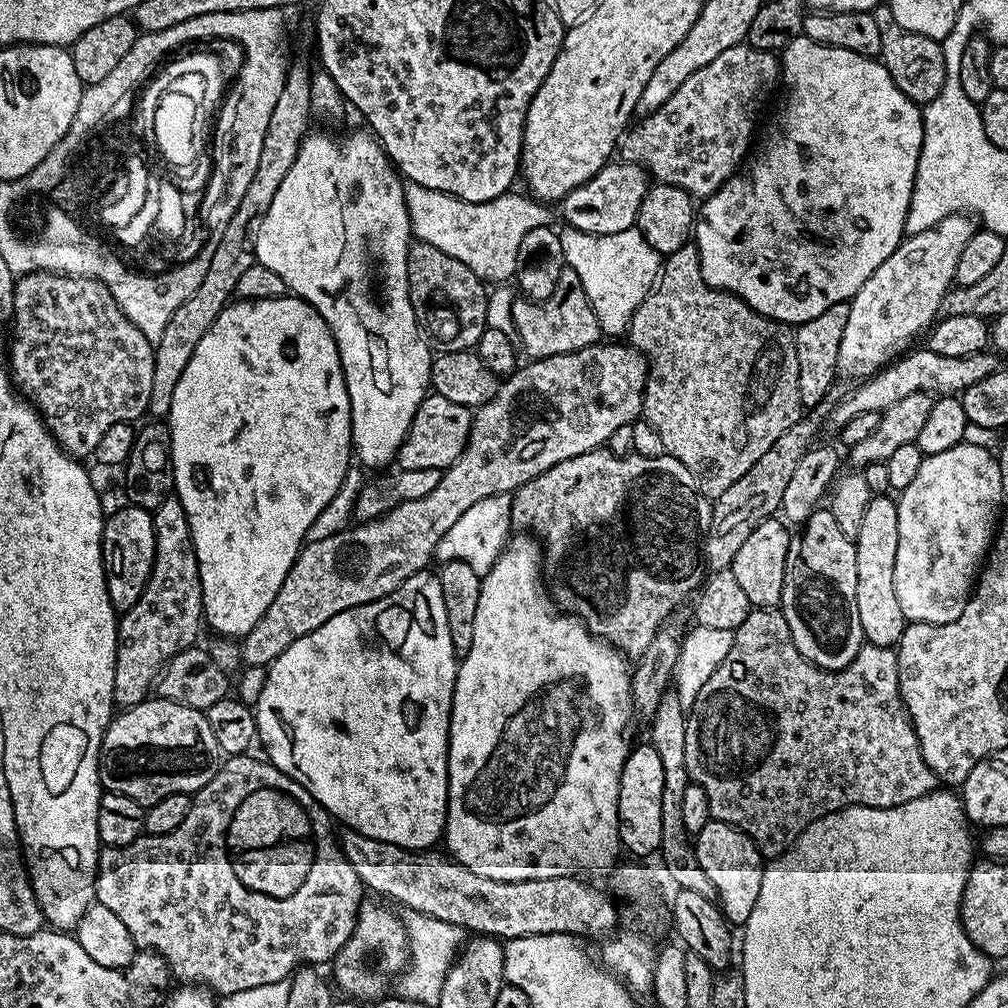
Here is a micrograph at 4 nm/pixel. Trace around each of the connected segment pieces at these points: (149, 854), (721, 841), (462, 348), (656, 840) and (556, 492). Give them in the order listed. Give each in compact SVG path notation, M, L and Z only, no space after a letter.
M252 755L230 756L221 763L220 772L214 774L214 778L210 778L210 782L206 782L206 786L202 786L202 790L192 796L190 814L186 814L178 830L161 836L145 834L121 848L101 847L100 861L96 867L95 903L107 906L126 925L137 949L157 952L168 964L169 973L175 979L176 976L180 979L181 985L203 986L220 998L256 986L265 986L266 983L287 980L301 966L327 965L335 960L338 950L342 950L350 934L354 934L360 905L366 896L364 883L354 866L344 857L337 833L332 833L333 817L302 785L294 782L294 778L278 770L267 759Z
M713 819L709 820L706 826L702 826L700 832L695 833L694 843L696 845L696 857L698 862L702 862L702 870L706 870L706 878L710 878L710 882L714 882L716 900L720 905L720 911L728 919L729 925L743 926L750 918L750 913L754 911L754 902L758 902L758 890L762 890L762 874L766 867L756 844L745 832L739 832L734 826Z
M419 239L408 245L406 279L408 297L423 335L437 349L446 352L467 352L475 349L478 338L482 338L488 327L488 292L485 282L476 277L469 266Z
M644 742L629 751L622 766L620 793L618 794L620 815L620 843L636 856L659 853L662 842L662 758L651 742Z
M607 446L595 448L586 454L566 458L566 462L558 462L558 466L538 474L538 478L526 482L521 488L517 488L515 492L511 493L511 498L513 529L519 530L521 528L520 532L524 534L533 532L534 535L540 536L541 542L544 543L544 548L542 547L542 576L546 581L546 592L551 603L558 606L561 613L581 620L593 636L605 640L613 648L624 653L625 657L639 658L643 655L646 648L650 646L650 642L654 642L654 634L671 617L668 615L688 595L691 597L701 587L702 549L704 537L708 535L708 527L712 521L713 501L702 495L690 474L690 470L686 470L686 466L682 466L682 462L678 462L678 458L667 454L654 458L635 454L619 456L611 452Z

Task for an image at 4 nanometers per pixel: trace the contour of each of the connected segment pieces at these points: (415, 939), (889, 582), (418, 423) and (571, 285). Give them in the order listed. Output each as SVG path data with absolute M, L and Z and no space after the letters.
M405 911L402 916L404 929L408 931L410 959L398 980L399 995L414 998L414 1002L426 1002L429 1006L439 1005L442 982L466 940L464 929L450 922L442 922L421 912Z
M873 495L870 506L866 506L862 530L858 530L858 534L854 538L856 565L858 566L858 622L862 622L862 634L867 643L887 648L896 648L899 645L906 627L902 606L898 602L898 593L894 590L894 558L898 558L898 510L896 505L897 501L891 495Z
M435 394L425 396L424 401L420 403L414 414L414 422L410 422L410 430L396 454L395 463L406 470L434 470L435 468L443 470L449 468L460 457L470 438L473 415L473 409L458 406L458 402L450 402L450 398L442 398Z
M565 267L560 272L558 286L554 286L554 294L548 300L533 302L527 298L516 298L512 302L515 339L519 347L524 348L532 358L557 356L574 350L582 350L586 346L597 343L602 333L598 326L598 318L586 298L586 290L582 290L582 282L574 270Z

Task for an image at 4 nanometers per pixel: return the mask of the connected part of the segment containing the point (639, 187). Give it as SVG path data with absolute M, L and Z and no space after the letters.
M609 162L604 165L590 182L570 190L562 201L564 221L567 227L582 230L591 236L602 234L618 234L618 230L626 230L635 225L638 210L642 206L642 198L646 198L650 187L650 179L645 169L638 164Z

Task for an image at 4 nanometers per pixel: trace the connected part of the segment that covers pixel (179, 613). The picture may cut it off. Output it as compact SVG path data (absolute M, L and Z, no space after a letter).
M175 494L166 498L162 506L151 509L156 553L154 566L150 570L150 578L146 582L146 590L142 590L142 598L130 606L130 610L119 617L116 626L116 665L114 666L113 701L121 709L133 708L135 704L149 699L151 690L158 677L164 671L172 657L182 650L193 647L197 643L196 635L202 628L204 603L202 602L202 586L198 574L198 558L192 545L190 522L186 518L186 510Z

